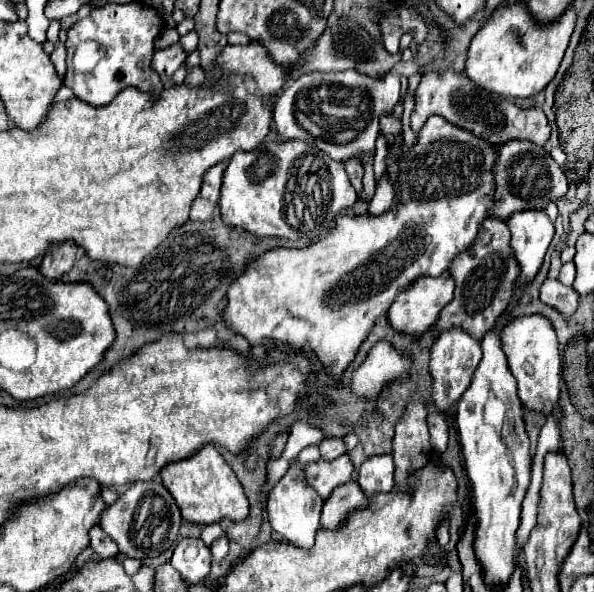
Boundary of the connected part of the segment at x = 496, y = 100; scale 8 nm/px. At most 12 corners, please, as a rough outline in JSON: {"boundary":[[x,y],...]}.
{"boundary":[[452,65],[422,75],[410,129],[442,115],[496,147],[544,145],[550,123]]}

